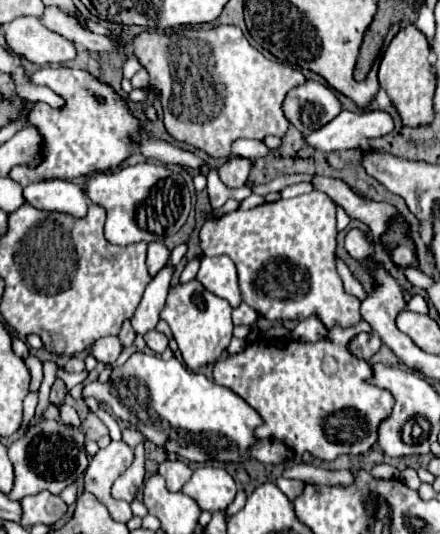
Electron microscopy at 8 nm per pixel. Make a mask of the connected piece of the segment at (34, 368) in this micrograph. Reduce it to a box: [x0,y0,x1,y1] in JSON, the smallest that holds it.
[26,356,42,390]

